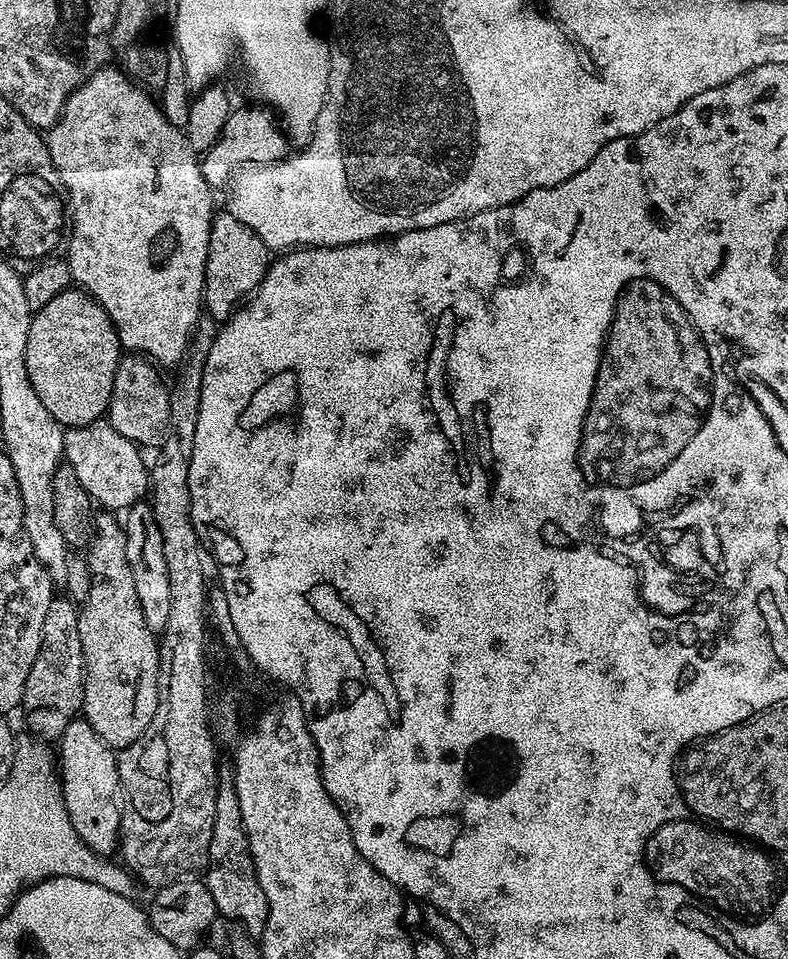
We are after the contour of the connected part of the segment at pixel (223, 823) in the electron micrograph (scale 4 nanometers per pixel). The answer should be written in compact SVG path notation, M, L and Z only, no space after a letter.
M228 782L221 783L216 789L216 813L210 838L206 883L217 913L223 919L225 916L228 922L241 924L251 936L258 938L263 934L268 917L266 894L262 894L262 886L258 886L258 874L248 849L248 836L244 833L236 790Z

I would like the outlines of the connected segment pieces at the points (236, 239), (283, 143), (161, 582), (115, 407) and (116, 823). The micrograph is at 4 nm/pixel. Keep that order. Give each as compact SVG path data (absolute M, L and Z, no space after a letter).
M217 211L212 218L210 246L206 258L204 275L204 308L207 315L217 322L232 317L233 312L241 307L264 281L270 263L270 250L250 230L247 219L231 216L228 212Z
M237 107L232 110L218 139L203 153L202 167L209 188L219 190L231 178L232 171L242 167L243 164L272 166L289 155L290 141L285 129L267 107L259 107L240 109Z
M151 503L133 504L123 513L122 523L126 534L126 562L130 562L134 594L138 594L142 618L146 618L146 626L150 626L152 632L163 634L170 619L170 574L166 570L166 557L162 550L162 530L158 530Z
M139 354L121 355L118 370L114 370L114 390L110 394L106 419L122 438L144 450L159 449L170 426L170 388L164 385L159 371L161 369L153 361Z
M77 718L70 722L59 738L58 779L60 792L64 795L64 805L70 822L82 842L90 846L97 856L111 857L117 851L120 838L120 818L122 815L122 789L120 787L120 766L117 753L89 726L87 720Z

